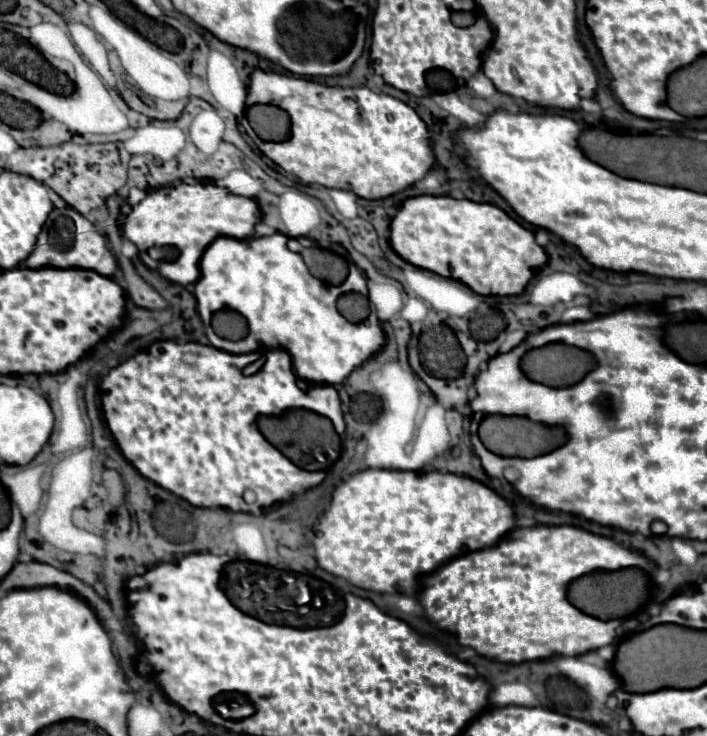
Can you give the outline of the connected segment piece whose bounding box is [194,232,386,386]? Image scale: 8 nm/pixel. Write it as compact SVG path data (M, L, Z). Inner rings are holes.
M276 232L272 236L246 240L222 236L208 246L200 262L202 276L194 286L194 296L198 300L200 318L208 328L210 344L232 354L246 354L264 348L286 350L292 356L298 378L326 386L342 384L354 368L378 354L386 344L386 334L374 312L364 322L350 324L336 310L340 294L368 294L366 278L360 268L352 264L348 280L340 288L328 288L328 284L320 284L320 280L312 280L312 276L308 276L302 256L290 252L286 242L288 236ZM222 308L232 308L246 316L250 332L244 340L230 342L212 332L212 314Z

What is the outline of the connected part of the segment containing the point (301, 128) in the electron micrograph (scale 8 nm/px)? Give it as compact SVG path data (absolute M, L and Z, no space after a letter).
M254 70L246 104L276 104L290 114L290 140L262 142L260 150L306 184L350 190L360 198L378 200L422 180L436 162L426 122L402 100L366 86L324 86L304 78Z

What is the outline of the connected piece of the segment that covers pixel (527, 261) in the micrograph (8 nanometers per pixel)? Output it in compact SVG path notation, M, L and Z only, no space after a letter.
M416 196L408 198L390 224L390 244L392 248L410 264L436 272L444 278L454 278L472 288L482 296L518 296L524 292L526 284L536 276L540 268L546 266L548 254L536 244L530 230L512 220L504 210L492 204L478 204L472 200L456 200L450 196Z

